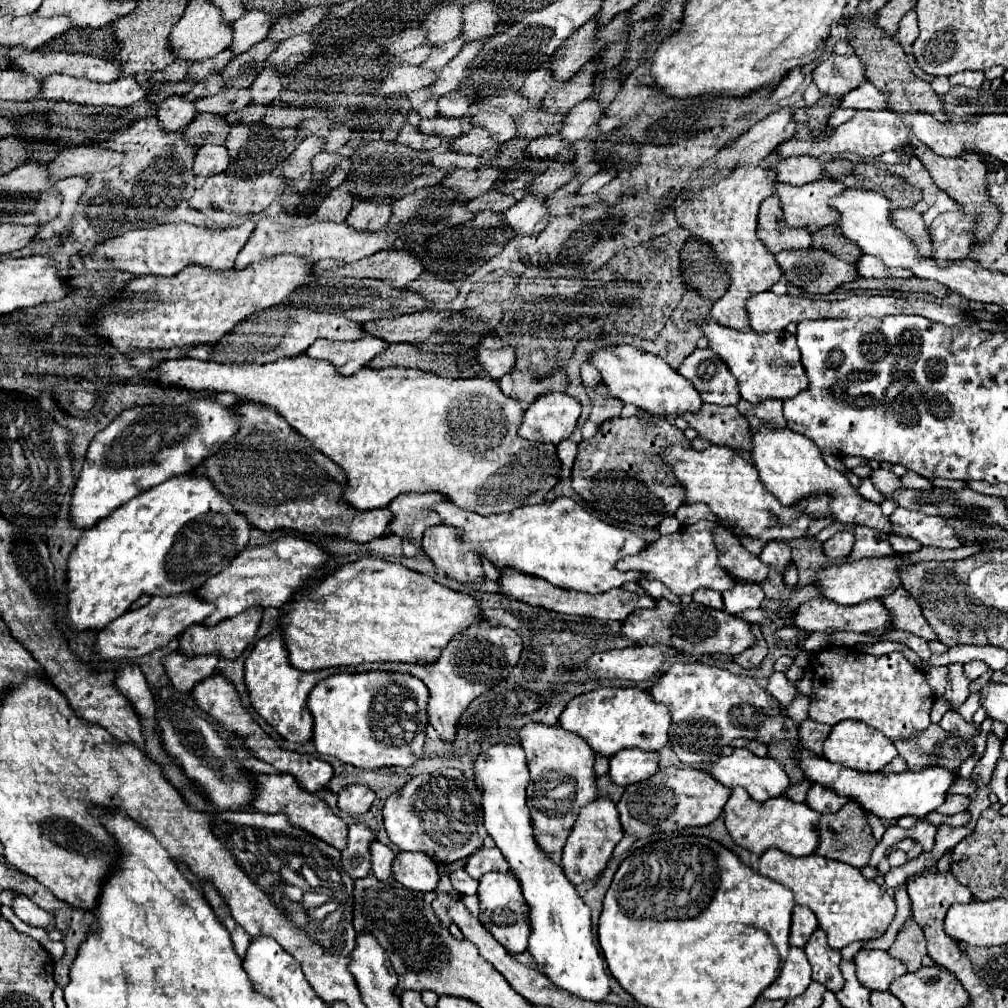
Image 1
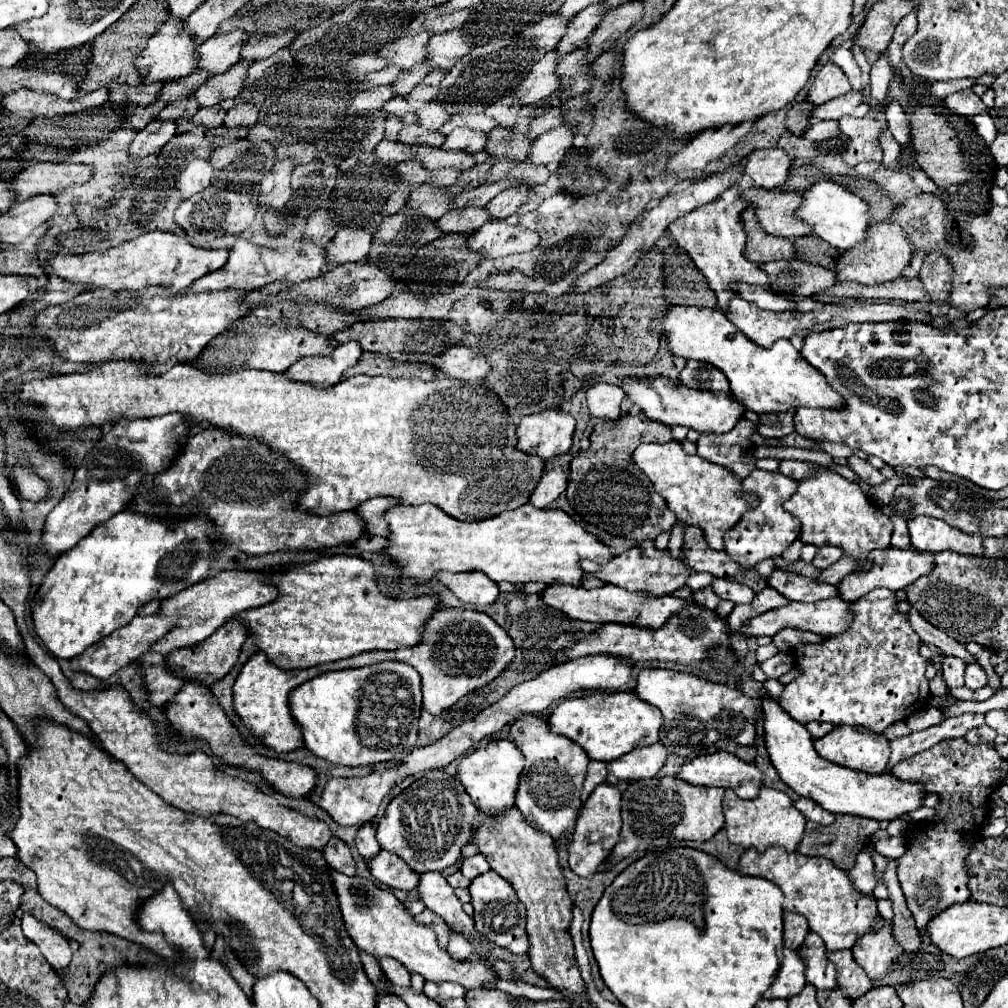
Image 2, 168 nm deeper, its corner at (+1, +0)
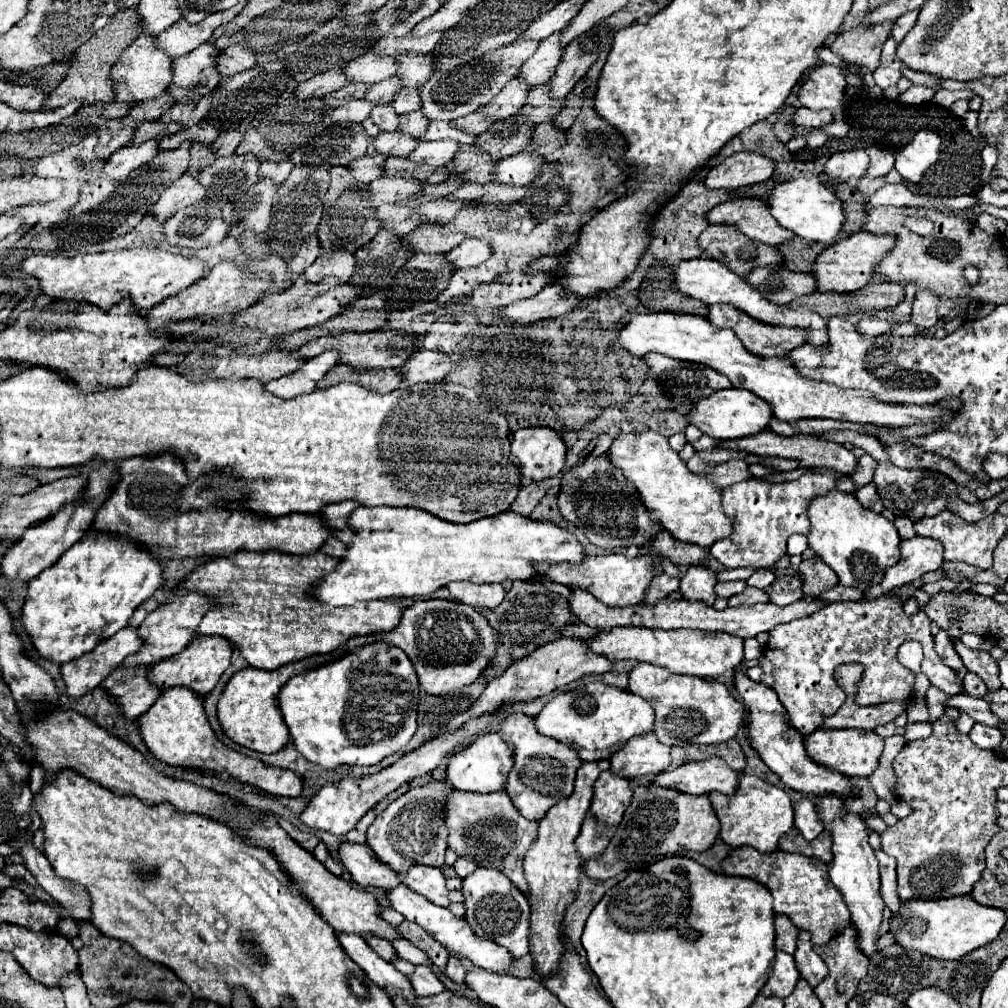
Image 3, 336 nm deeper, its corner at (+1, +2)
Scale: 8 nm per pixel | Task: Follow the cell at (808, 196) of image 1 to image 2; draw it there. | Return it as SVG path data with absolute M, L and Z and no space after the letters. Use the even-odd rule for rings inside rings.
M748 188L744 192L746 200L756 206L756 216L760 226L774 236L796 238L812 234L812 228L802 220L796 220L794 212L800 206L800 192L796 190L768 190L768 188Z

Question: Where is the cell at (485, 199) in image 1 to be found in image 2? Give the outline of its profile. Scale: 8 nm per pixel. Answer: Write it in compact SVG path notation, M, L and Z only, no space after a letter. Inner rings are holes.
M468 206L468 208L458 208L458 210L450 210L448 214L444 214L440 220L436 220L438 228L442 232L476 232L480 226L484 226L488 222L488 210L482 206Z

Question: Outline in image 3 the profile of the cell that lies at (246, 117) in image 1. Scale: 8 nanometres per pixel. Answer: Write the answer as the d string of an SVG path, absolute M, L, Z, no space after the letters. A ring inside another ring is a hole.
M192 144L192 148L190 148L190 164L188 164L190 168L188 168L188 174L202 172L212 160L214 160L214 152L210 150L210 146Z

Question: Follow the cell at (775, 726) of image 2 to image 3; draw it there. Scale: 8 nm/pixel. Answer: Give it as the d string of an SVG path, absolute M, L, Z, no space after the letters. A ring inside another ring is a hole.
M736 670L734 674L734 688L736 692L740 694L742 702L748 706L748 734L750 734L750 746L758 752L758 756L762 758L762 762L774 772L780 776L780 780L796 790L796 792L802 792L804 796L810 796L810 798L816 798L816 796L822 796L822 794L836 794L840 796L842 800L846 800L848 792L850 790L850 782L846 776L826 768L826 766L820 766L816 762L812 762L804 750L804 736L794 730L786 718L786 710L784 706L780 704L778 696L774 694L772 688L760 684L760 682L754 682L750 680L742 670Z

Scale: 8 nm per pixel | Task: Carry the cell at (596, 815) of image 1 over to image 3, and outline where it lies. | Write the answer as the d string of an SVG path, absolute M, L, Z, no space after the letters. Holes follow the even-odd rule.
M610 770L602 772L598 776L598 780L594 784L592 806L590 806L590 810L588 810L584 822L582 822L582 830L580 830L578 838L576 838L576 848L578 848L582 858L596 856L596 854L600 854L608 846L612 834L616 832L616 828L618 828L618 824L622 820L622 814L630 806L630 800L632 800L632 788L630 788L630 780L628 778L616 776Z

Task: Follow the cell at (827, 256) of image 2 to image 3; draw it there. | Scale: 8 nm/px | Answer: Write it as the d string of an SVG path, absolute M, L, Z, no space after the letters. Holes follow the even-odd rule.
M792 238L784 244L778 246L778 252L784 258L784 266L792 272L804 272L808 274L812 270L812 264L816 256L824 250L826 246L820 242L804 242L802 238Z

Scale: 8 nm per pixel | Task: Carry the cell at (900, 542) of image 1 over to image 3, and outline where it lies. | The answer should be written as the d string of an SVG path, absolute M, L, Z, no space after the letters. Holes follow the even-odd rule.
M896 518L894 524L896 524L896 528L898 528L902 540L916 536L916 532L914 532L914 522L912 522L910 518Z

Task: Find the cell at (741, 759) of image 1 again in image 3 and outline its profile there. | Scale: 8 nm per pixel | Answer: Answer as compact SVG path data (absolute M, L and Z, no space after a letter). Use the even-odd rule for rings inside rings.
M708 758L702 762L688 762L672 772L660 772L652 784L672 788L684 794L702 796L718 790L722 794L734 794L738 784L738 772L728 768L722 758Z

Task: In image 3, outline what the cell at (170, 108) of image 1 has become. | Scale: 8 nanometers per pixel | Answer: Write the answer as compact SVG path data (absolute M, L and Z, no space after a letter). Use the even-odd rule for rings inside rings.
M148 140L140 146L126 146L124 150L116 150L112 158L104 164L104 176L110 180L124 180L132 170L150 162L158 154L158 140Z

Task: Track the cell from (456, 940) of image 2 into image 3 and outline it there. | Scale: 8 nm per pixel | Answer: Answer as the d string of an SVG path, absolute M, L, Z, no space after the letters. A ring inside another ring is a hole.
M450 958L450 960L448 960L448 966L446 966L446 976L448 976L452 982L462 984L462 982L464 982L464 974L466 974L466 970L464 970L462 962L460 962L458 958Z

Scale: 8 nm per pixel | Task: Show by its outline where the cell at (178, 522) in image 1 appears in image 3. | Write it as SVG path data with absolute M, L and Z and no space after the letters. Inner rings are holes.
M84 536L72 548L68 548L54 566L46 568L42 574L28 582L26 602L22 606L22 626L42 658L56 664L72 662L74 658L80 658L82 654L96 648L102 640L122 630L128 624L136 606L154 596L162 582L164 580L160 564L154 560L152 554L142 550L138 544L130 540L124 542L124 538L120 536Z

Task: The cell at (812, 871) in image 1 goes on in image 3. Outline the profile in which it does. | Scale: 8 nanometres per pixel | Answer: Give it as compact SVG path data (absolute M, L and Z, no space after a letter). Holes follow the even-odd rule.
M740 846L734 848L722 862L722 872L728 876L744 876L758 880L762 886L766 886L774 896L774 912L784 914L792 920L792 924L798 930L810 932L810 940L816 946L826 944L832 934L838 928L844 928L850 922L850 912L840 896L840 892L832 886L826 874L826 864L818 858L808 858L800 854L788 854L788 852L770 852L760 854L752 846Z

